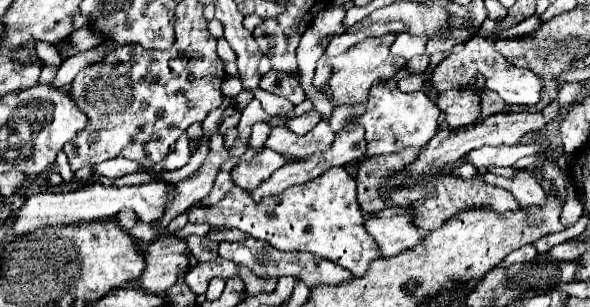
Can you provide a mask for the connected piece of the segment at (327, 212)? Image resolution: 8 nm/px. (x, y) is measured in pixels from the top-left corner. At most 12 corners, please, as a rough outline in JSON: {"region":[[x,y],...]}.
{"region":[[331,167],[255,201],[233,187],[191,223],[307,249],[361,277],[375,257],[355,179]]}

